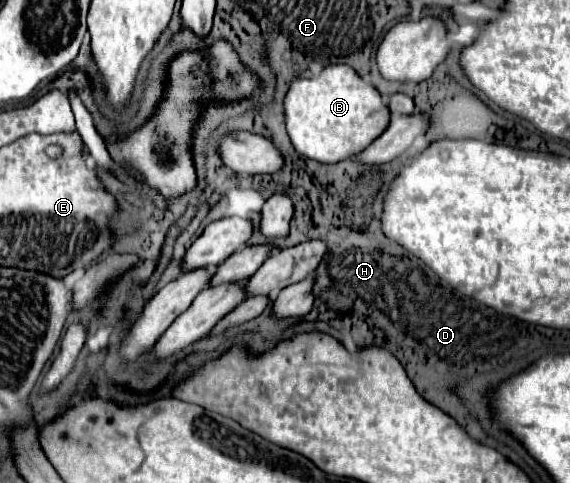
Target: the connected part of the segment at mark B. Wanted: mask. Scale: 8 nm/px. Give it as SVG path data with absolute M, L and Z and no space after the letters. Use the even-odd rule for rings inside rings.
M348 65L324 67L318 75L310 71L292 79L284 97L286 133L294 149L318 163L338 163L358 155L382 129L386 129L390 113L382 105L380 93Z

